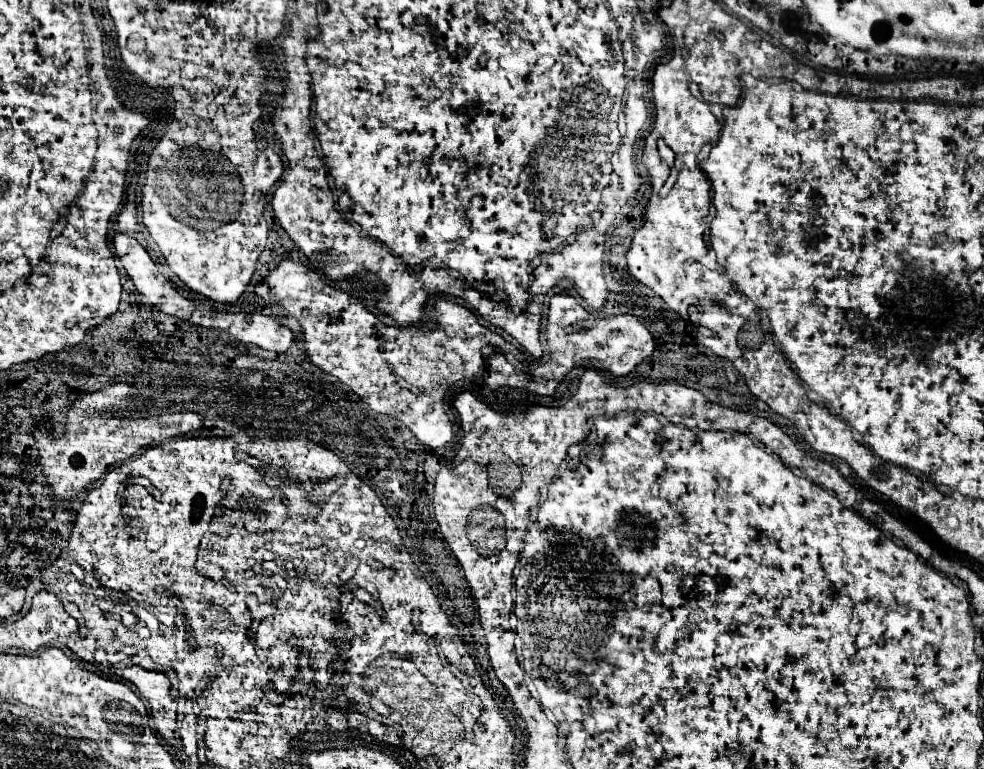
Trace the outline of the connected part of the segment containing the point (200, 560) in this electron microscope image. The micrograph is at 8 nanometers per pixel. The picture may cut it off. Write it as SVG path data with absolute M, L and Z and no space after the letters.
M205 549L198 550L197 561L195 563L195 568L201 576L207 576L207 578L211 578L213 581L216 581L216 577L222 577L220 580L224 578L224 571L214 564L210 564L205 562Z

